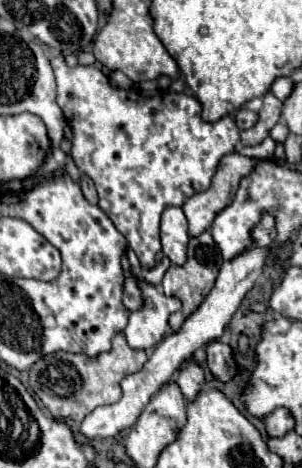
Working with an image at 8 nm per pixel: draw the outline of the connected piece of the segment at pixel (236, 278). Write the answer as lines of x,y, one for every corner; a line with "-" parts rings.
271,215
263,217
261,223
253,229
253,243
251,247
241,253
239,257
231,259
231,261
225,261
221,271
219,271
219,277
215,281
215,287
211,289
211,293
205,297
205,301
201,303
201,307
189,315
181,327
181,331
177,333
171,333
169,337
165,337
151,353
151,357
147,359
145,367
139,371
139,373
133,373
131,377
125,377
121,381
123,385
123,397
121,401
113,403
113,405
103,405
103,407
97,407
93,413
89,413
81,425
79,425
79,431
89,437
89,439
103,439
103,437
113,437
125,429
131,429
135,425
135,421
139,419
141,411
145,409
145,405
149,403
149,399
171,379
171,375
185,363
193,357
193,353
201,347
201,345
207,345
215,339
219,339
225,331
225,325
231,321
233,313
239,309
245,293
253,287
255,279
261,275
263,267
265,267
265,259
267,259
267,249
271,245
275,237
275,219

